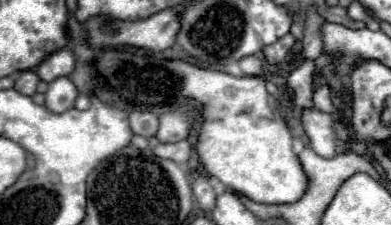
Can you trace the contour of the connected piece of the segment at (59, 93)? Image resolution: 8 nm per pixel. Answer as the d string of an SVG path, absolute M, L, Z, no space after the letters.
M58 77L48 85L46 91L46 107L52 113L64 113L74 107L78 91L68 77Z

